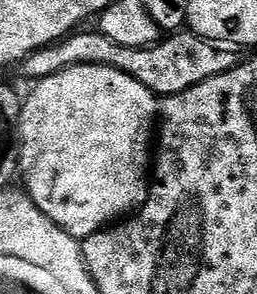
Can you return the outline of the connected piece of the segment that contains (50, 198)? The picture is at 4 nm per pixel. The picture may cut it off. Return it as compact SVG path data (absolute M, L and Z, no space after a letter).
M74 65L65 71L57 71L57 75L49 75L36 80L34 85L35 90L22 102L17 132L20 143L21 181L23 177L24 183L22 182L22 184L25 186L25 192L28 197L33 199L35 206L49 219L53 219L53 223L57 223L57 227L61 227L70 237L76 239L92 237L100 229L106 229L112 223L118 222L142 208L149 190L149 178L153 173L153 134L157 129L157 114L160 107L156 94L151 93L141 83L137 83L137 79L104 65Z

